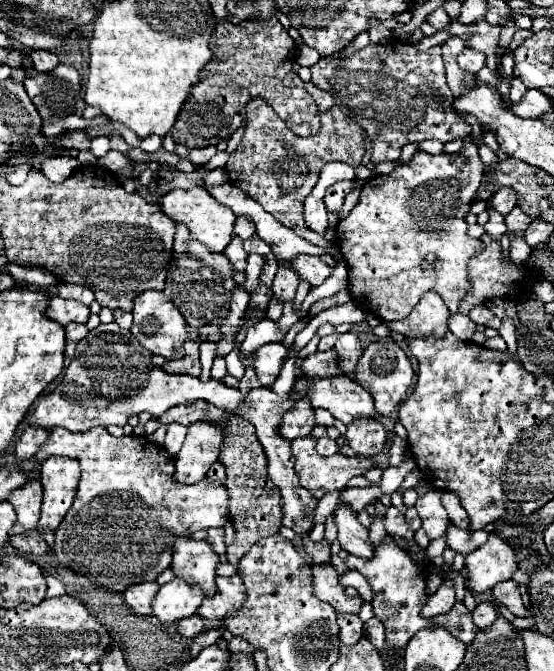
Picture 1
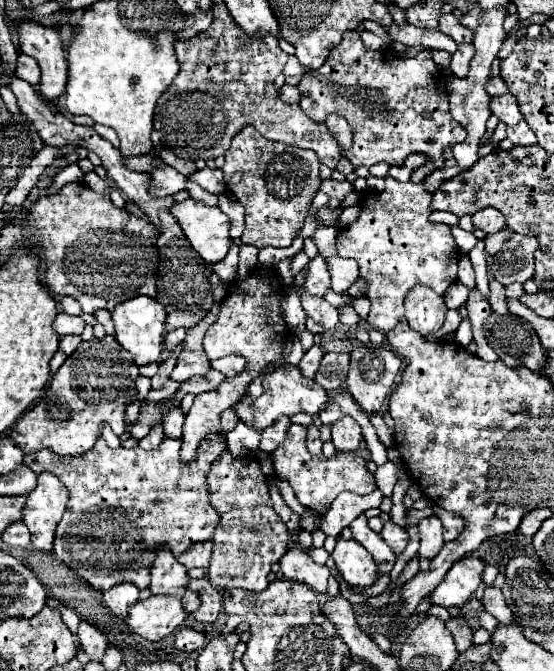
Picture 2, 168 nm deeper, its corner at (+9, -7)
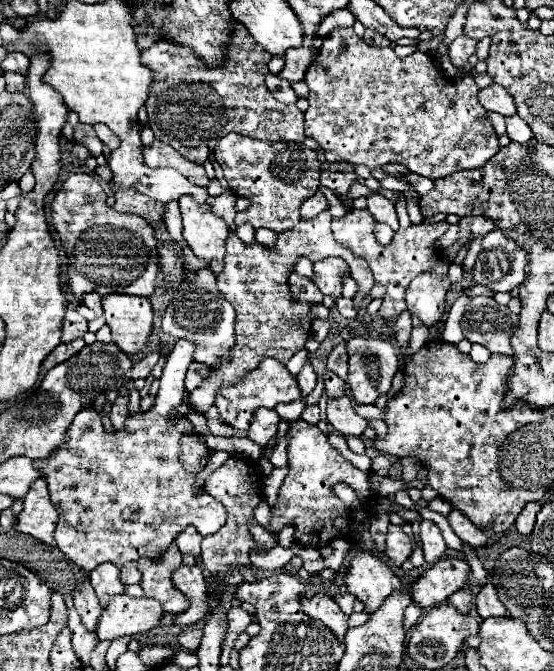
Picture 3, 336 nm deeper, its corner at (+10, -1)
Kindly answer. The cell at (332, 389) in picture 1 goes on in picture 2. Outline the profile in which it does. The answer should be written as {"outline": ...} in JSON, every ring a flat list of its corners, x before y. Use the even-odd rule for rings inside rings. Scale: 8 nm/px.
{"outline":[[292,364,280,366,274,372,268,372,266,376,262,376,262,388,264,388,264,392,258,398,246,394,232,408,236,412,236,416,238,416,238,420,242,420,244,424,248,424,254,430,268,428,280,416,294,416,298,412,304,412,304,414,314,416,314,414,320,412,320,406,326,404,326,398,328,398,326,390,320,384,316,384,314,380,304,378,302,372,298,370,298,366,292,366],[304,382,308,382,308,384,304,384]]}

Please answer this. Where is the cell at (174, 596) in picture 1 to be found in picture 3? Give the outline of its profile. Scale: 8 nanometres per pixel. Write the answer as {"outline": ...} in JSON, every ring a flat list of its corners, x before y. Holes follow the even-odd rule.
{"outline":[[127,594,113,596,95,630,99,640,115,640,149,632,161,624,165,612,155,598,133,598]]}

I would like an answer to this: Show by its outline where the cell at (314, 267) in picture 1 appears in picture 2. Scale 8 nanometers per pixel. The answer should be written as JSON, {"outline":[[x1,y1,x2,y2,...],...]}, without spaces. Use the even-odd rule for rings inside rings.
{"outline":[[316,256,312,262,308,262,304,288,312,296,324,296,330,290,330,272,328,272,326,260,322,256]]}

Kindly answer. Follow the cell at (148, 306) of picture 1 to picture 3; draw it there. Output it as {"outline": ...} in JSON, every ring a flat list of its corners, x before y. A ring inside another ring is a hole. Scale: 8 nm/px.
{"outline":[[109,294,103,298,105,322,111,328,113,342,125,354,139,354,151,336,155,310,149,298]]}

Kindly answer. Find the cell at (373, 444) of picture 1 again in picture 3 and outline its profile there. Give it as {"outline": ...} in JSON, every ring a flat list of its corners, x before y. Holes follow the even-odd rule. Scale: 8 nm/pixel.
{"outline":[[347,396,339,400,329,400,327,420,343,436,363,436,363,430,367,428,367,420,355,414,351,400]]}

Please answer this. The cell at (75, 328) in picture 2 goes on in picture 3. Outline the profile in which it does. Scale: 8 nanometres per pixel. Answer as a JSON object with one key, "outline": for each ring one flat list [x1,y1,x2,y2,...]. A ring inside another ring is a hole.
{"outline":[[69,308,63,318,63,342,81,338,85,332,87,332,87,320,83,316,79,316,73,308]]}

